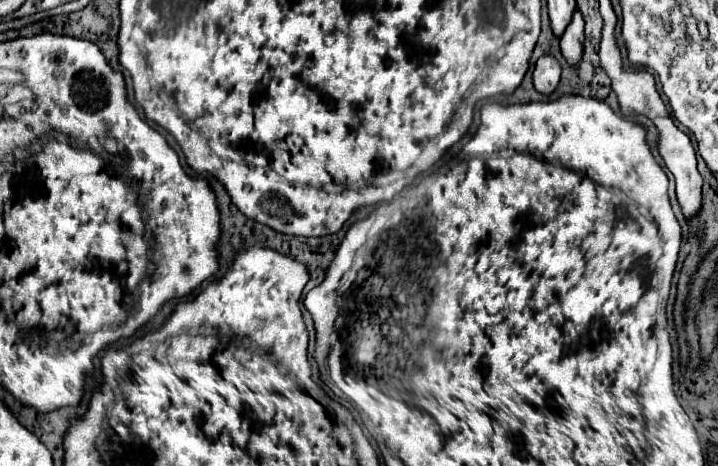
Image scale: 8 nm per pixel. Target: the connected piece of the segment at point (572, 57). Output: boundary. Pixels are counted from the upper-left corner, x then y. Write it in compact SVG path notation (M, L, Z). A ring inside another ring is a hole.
M574 10L574 18L570 20L570 26L566 26L562 38L560 38L560 48L564 58L570 64L578 64L582 58L582 42L584 42L584 18L580 10Z

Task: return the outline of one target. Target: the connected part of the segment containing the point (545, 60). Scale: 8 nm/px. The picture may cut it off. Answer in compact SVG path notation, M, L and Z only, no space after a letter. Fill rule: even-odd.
M542 56L534 68L534 86L542 94L552 94L560 80L560 64L554 56Z

